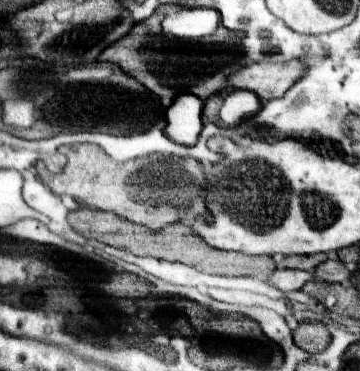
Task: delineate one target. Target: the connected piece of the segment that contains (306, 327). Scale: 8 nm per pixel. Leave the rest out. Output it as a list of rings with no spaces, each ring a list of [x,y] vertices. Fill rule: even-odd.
[[[303,320],[303,322],[299,322],[297,330],[293,330],[293,340],[305,352],[317,354],[327,348],[331,336],[329,336],[325,324],[313,322],[313,320]]]

